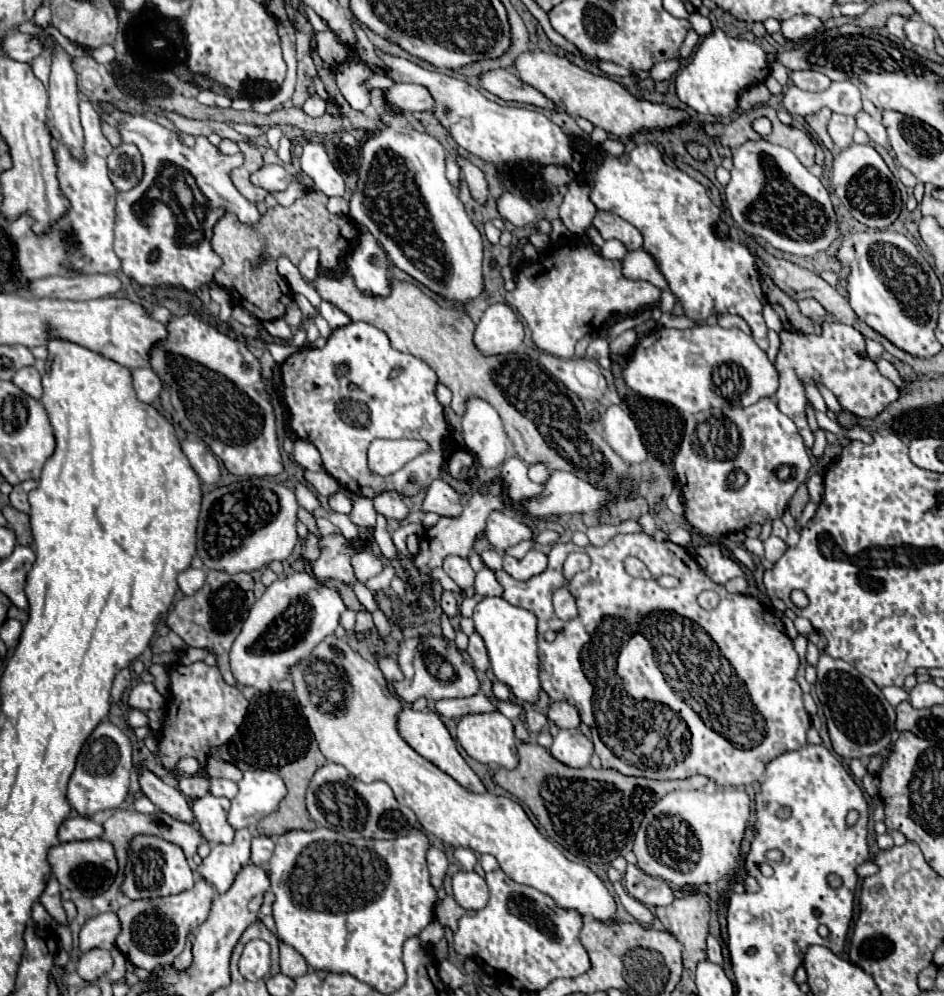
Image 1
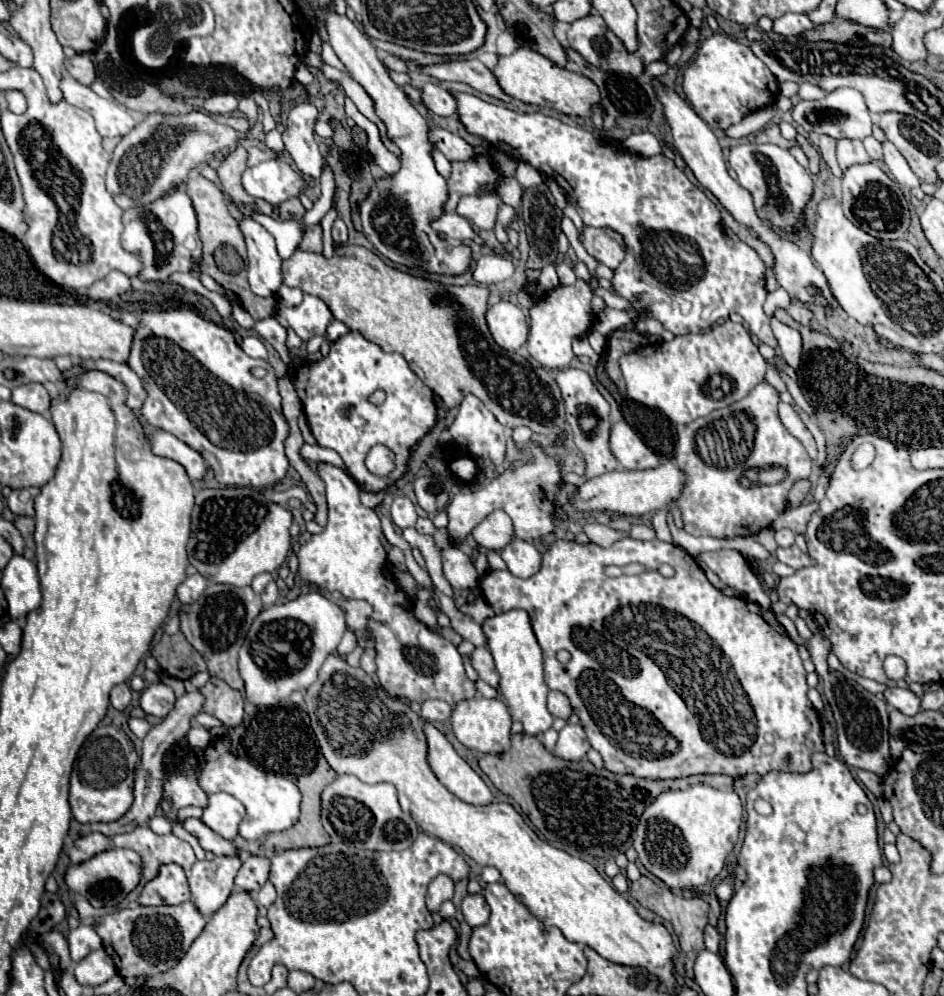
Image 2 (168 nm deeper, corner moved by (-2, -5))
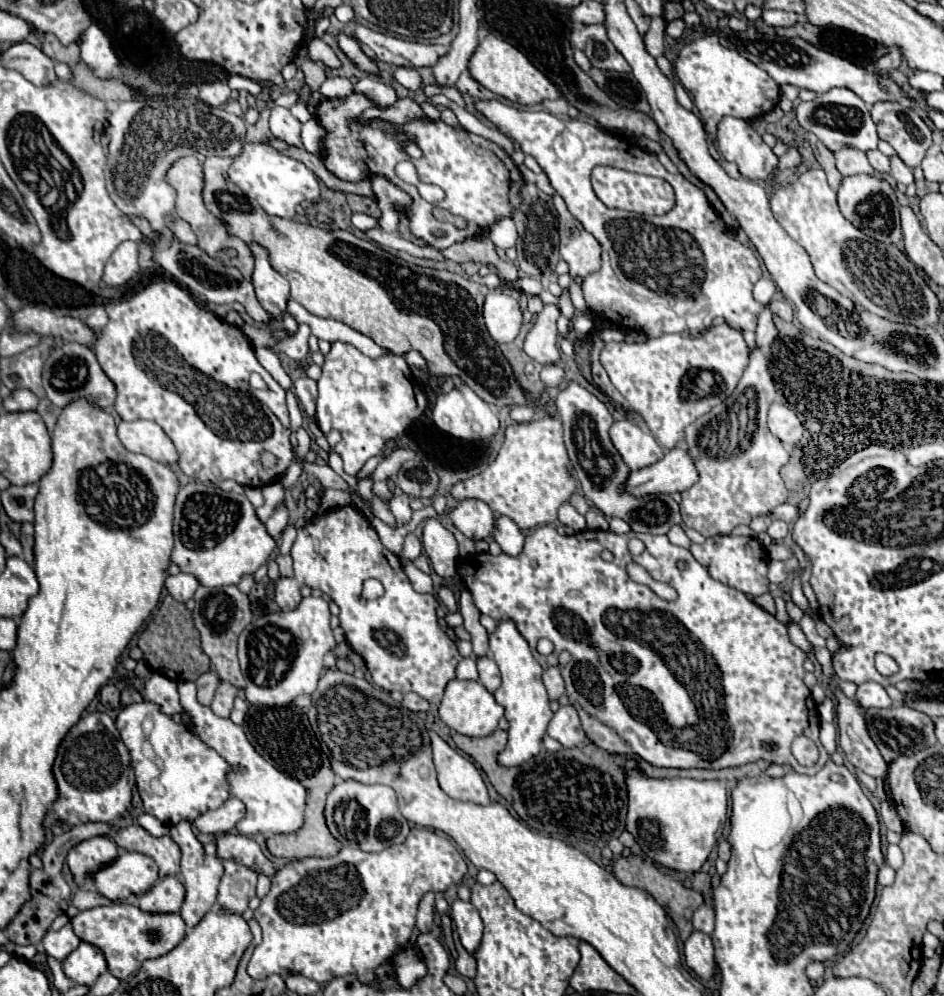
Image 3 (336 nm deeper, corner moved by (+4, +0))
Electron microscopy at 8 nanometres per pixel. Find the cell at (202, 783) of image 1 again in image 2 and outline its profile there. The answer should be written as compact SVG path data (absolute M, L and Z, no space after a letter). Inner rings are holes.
M224 738L218 744L218 758L214 758L216 742L204 750L204 766L200 768L199 784L211 795L217 792L230 792L246 806L246 818L240 824L240 836L246 840L258 840L270 832L280 832L292 828L300 818L300 790L298 786L284 776L258 770L244 758L238 758L230 752L230 742Z

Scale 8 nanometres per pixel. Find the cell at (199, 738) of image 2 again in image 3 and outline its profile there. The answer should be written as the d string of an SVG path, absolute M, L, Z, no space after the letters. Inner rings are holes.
M152 673L152 677L144 685L142 695L148 703L158 705L162 713L166 713L166 715L176 715L178 713L178 715L182 715L182 725L190 725L190 717L178 701L176 683L170 681L168 677L162 677L160 673Z

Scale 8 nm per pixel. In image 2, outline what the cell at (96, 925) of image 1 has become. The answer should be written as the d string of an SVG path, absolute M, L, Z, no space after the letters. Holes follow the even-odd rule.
M80 924L78 928L70 930L68 936L66 936L66 940L68 940L68 948L70 948L72 962L80 962L92 950L102 948L102 940L94 932L94 926L90 926L90 924Z

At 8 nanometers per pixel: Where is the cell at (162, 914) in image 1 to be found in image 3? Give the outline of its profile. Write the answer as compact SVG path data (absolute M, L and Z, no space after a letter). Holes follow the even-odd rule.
M112 903L108 907L80 911L70 923L82 941L102 949L108 971L118 979L128 979L134 975L146 959L156 959L170 953L186 935L186 923L180 913L148 913L128 903Z

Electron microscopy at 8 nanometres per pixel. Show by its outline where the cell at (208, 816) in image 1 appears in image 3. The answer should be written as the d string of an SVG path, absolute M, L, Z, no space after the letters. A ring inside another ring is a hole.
M230 797L222 807L214 809L214 811L206 811L200 817L196 817L194 825L202 833L222 835L222 833L232 831L234 825L244 817L244 813L246 813L246 807L242 805L242 801Z

